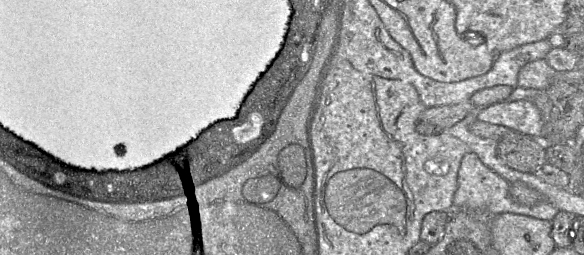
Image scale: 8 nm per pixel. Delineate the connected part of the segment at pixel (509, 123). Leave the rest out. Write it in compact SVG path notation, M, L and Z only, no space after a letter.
M503 101L488 105L480 110L478 119L544 140L544 122L541 113L530 101Z

